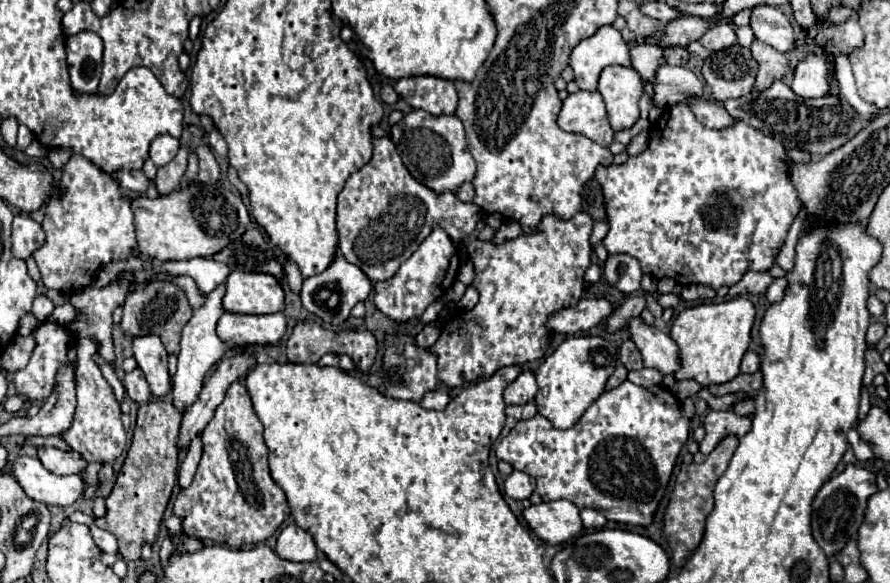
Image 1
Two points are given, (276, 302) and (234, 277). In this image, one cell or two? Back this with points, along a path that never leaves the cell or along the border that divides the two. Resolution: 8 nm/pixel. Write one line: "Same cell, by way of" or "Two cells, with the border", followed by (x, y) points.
Same cell, by way of (260, 285)

